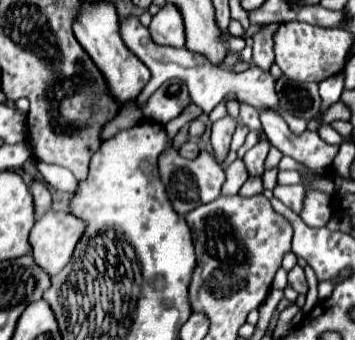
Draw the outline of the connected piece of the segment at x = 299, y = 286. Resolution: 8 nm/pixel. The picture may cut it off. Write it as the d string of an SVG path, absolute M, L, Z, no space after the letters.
M295 266L295 268L289 272L289 286L291 286L297 294L307 294L309 286L307 286L307 280L305 280L305 274L303 274L303 268L301 268L301 266Z

